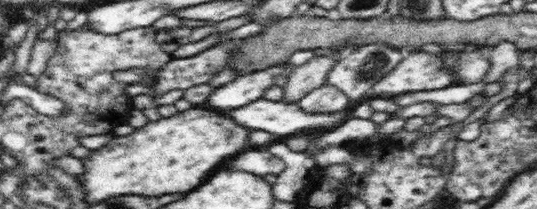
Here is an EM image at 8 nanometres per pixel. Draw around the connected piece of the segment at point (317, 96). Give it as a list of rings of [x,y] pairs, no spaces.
[[[324,85],[305,95],[297,105],[306,113],[337,113],[347,110],[349,101],[339,89]]]

